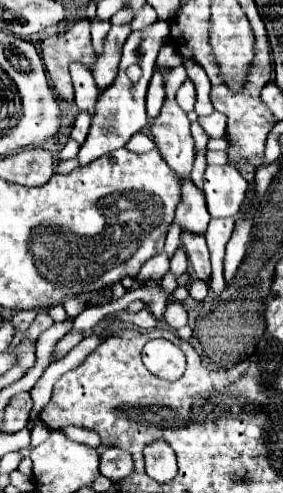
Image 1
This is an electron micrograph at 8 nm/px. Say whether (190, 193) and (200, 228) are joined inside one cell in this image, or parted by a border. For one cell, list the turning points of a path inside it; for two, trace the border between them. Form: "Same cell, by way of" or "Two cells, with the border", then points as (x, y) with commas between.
Same cell, by way of (195, 211)

